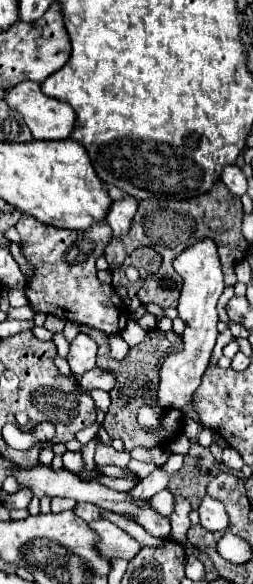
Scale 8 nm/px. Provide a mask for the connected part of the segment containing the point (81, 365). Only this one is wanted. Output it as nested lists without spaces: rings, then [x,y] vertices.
[[[77,334],[71,340],[67,362],[75,376],[81,376],[87,370],[95,368],[95,356],[97,356],[97,344],[87,334]]]

